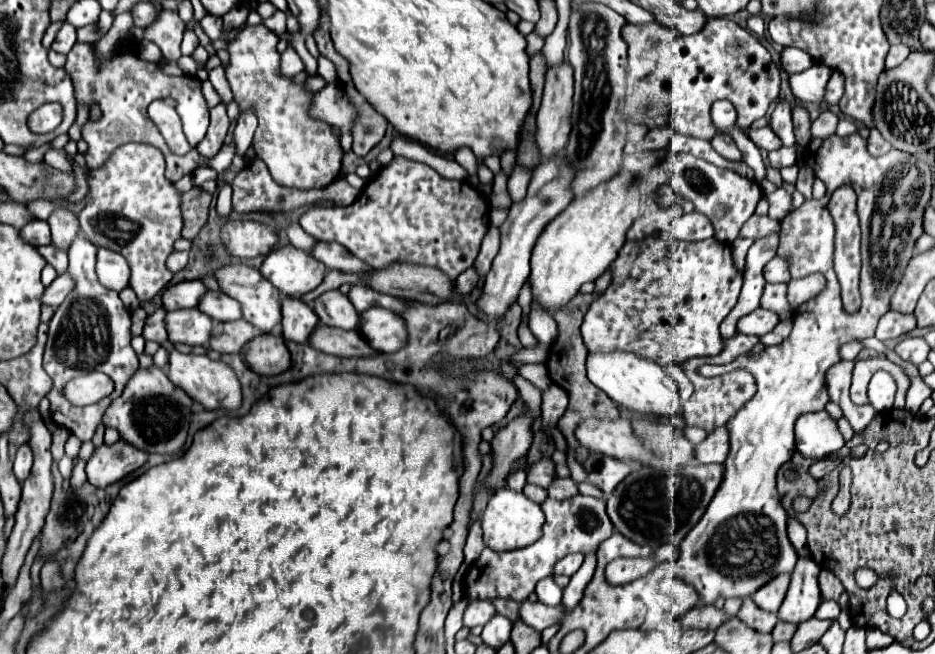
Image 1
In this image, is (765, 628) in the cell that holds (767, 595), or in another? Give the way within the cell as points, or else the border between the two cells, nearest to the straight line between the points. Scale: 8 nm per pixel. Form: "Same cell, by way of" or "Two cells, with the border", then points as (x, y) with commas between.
Two cells, with the border (752, 597), (754, 604), (756, 604), (758, 608), (761, 608), (766, 612), (771, 612), (777, 615)

